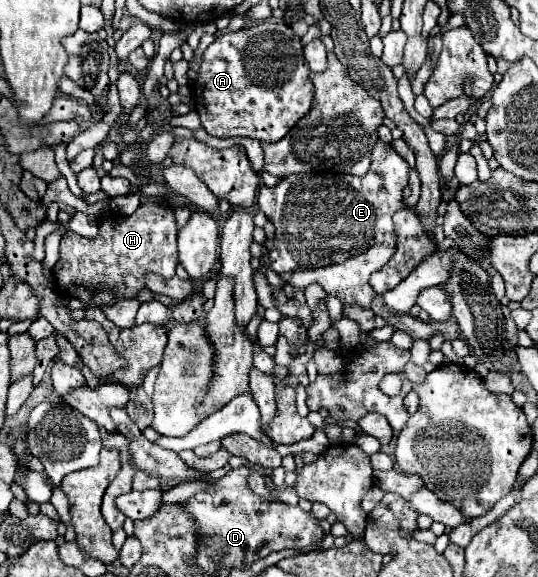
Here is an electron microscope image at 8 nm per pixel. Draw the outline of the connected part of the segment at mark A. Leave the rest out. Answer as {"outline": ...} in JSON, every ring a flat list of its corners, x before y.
{"outline":[[264,20,250,28,242,28,238,32,214,40,202,56,194,90,196,90,194,110,202,120,202,128,210,136,218,136,218,138,246,136,262,142,282,140,282,136,286,136,286,132,294,128,294,124,302,116,306,116,306,112,310,112,314,100,310,68,306,64,300,38,284,22,270,22,270,20]]}

